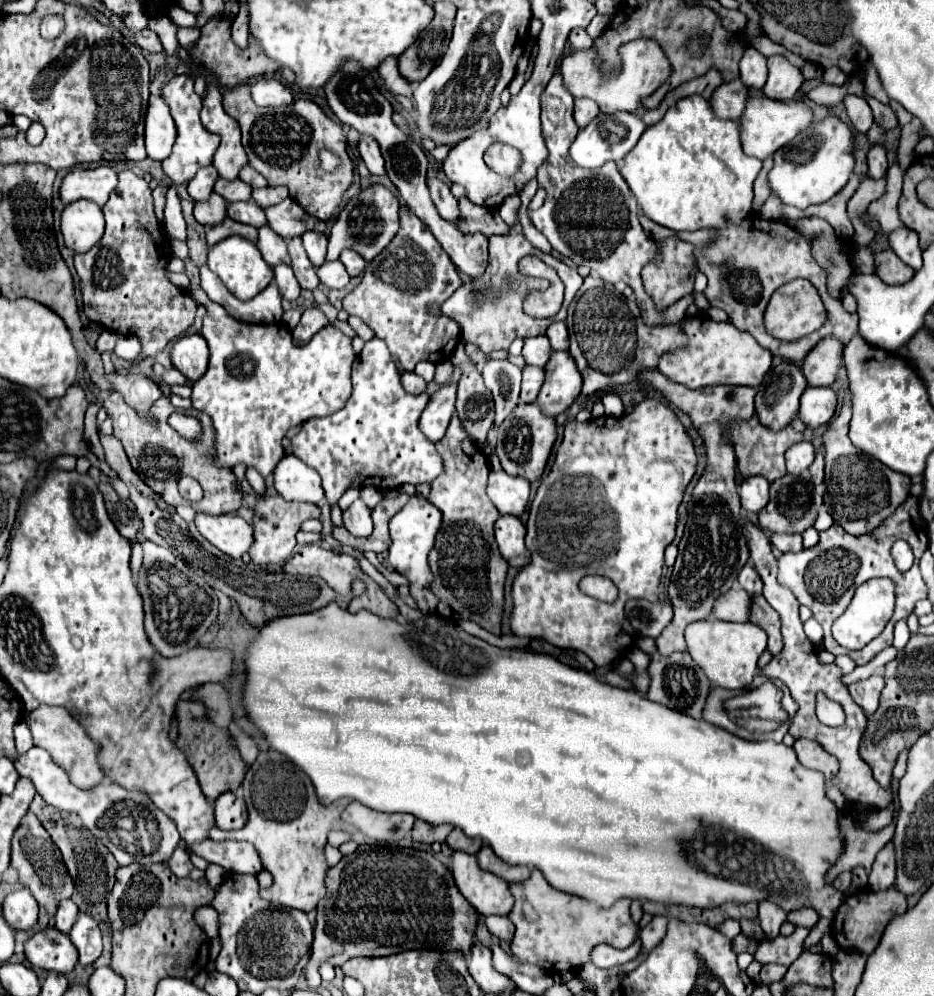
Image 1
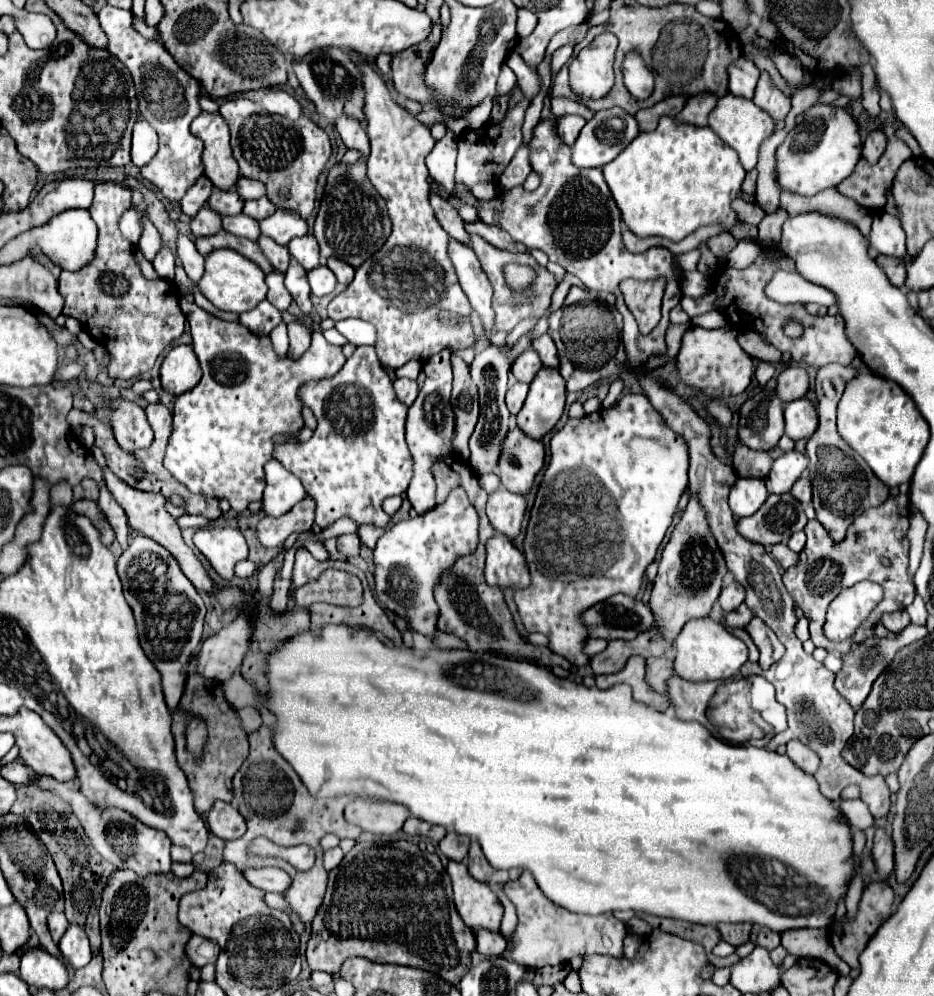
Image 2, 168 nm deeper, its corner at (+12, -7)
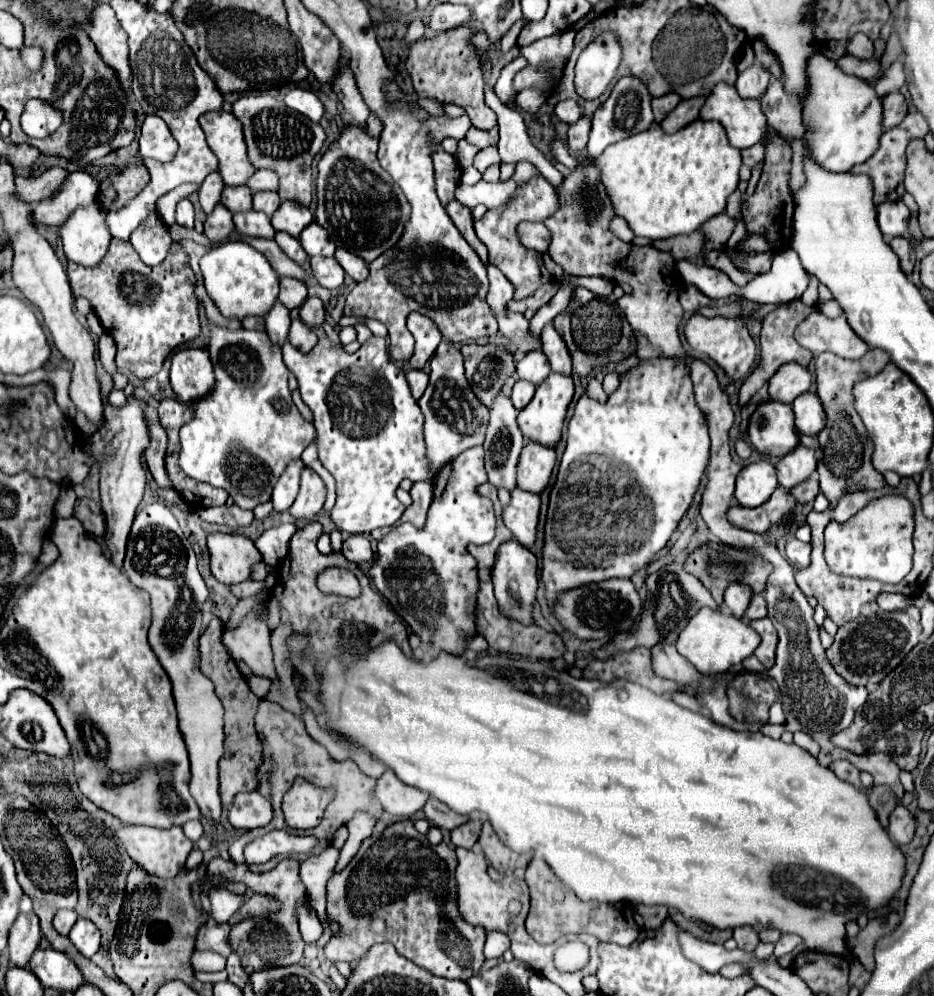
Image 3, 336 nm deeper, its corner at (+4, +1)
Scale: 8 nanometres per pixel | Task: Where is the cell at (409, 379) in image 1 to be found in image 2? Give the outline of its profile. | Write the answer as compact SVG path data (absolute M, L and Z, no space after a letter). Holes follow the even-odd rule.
M397 378L393 382L395 386L395 392L397 392L397 398L405 404L405 406L411 406L417 398L417 382L415 380L409 380L409 378Z

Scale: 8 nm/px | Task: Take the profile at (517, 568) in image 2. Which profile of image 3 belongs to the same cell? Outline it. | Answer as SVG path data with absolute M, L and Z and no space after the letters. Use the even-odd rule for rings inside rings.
M515 538L507 540L505 544L499 546L497 550L497 560L493 566L493 586L495 586L495 598L499 602L499 608L503 614L523 622L531 624L531 608L535 602L535 592L539 586L537 578L537 558Z

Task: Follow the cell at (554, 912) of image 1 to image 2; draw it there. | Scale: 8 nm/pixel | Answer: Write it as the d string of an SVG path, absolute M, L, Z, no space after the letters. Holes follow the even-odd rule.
M525 870L517 880L509 880L505 884L505 894L517 908L519 924L511 938L513 950L505 952L507 960L529 968L543 968L547 964L569 962L573 956L589 956L589 954L607 954L621 958L623 956L623 938L627 936L627 928L621 920L615 922L615 916L599 914L573 914L557 904L553 904L537 886L533 874Z

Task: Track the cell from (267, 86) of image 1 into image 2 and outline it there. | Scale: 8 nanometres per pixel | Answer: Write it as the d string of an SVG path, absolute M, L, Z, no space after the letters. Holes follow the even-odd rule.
M269 88L269 90L265 90L263 108L269 114L281 114L281 116L291 118L291 120L297 120L297 118L303 116L301 104L297 102L297 98L291 92L283 90L283 88Z

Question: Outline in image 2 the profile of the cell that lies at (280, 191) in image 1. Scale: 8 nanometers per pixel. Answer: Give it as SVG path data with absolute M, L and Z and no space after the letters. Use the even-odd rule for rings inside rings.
M267 196L257 198L257 200L245 200L245 208L243 214L255 218L255 220L263 220L267 216L271 216L275 212L275 206L271 204L271 200Z

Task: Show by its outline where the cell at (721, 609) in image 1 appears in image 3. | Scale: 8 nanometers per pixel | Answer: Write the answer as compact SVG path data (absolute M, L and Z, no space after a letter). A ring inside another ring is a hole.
M753 594L751 598L751 604L747 608L747 612L743 614L743 618L749 622L749 620L757 620L757 618L765 618L767 616L767 604L763 600L761 594Z

